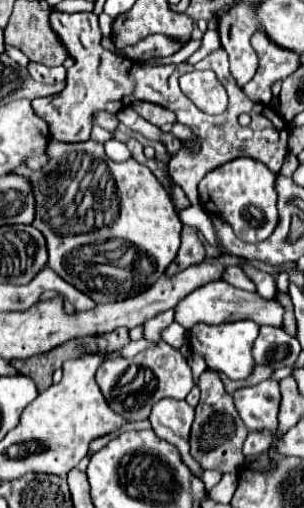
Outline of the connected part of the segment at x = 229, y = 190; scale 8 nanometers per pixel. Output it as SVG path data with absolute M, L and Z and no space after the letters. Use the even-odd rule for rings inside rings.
M240 157L232 159L210 173L204 175L200 181L200 205L208 213L222 215L230 227L234 229L236 237L246 243L260 243L264 241L278 223L278 211L276 211L276 189L274 189L276 175L268 171L268 167L262 167L260 161L252 157Z

